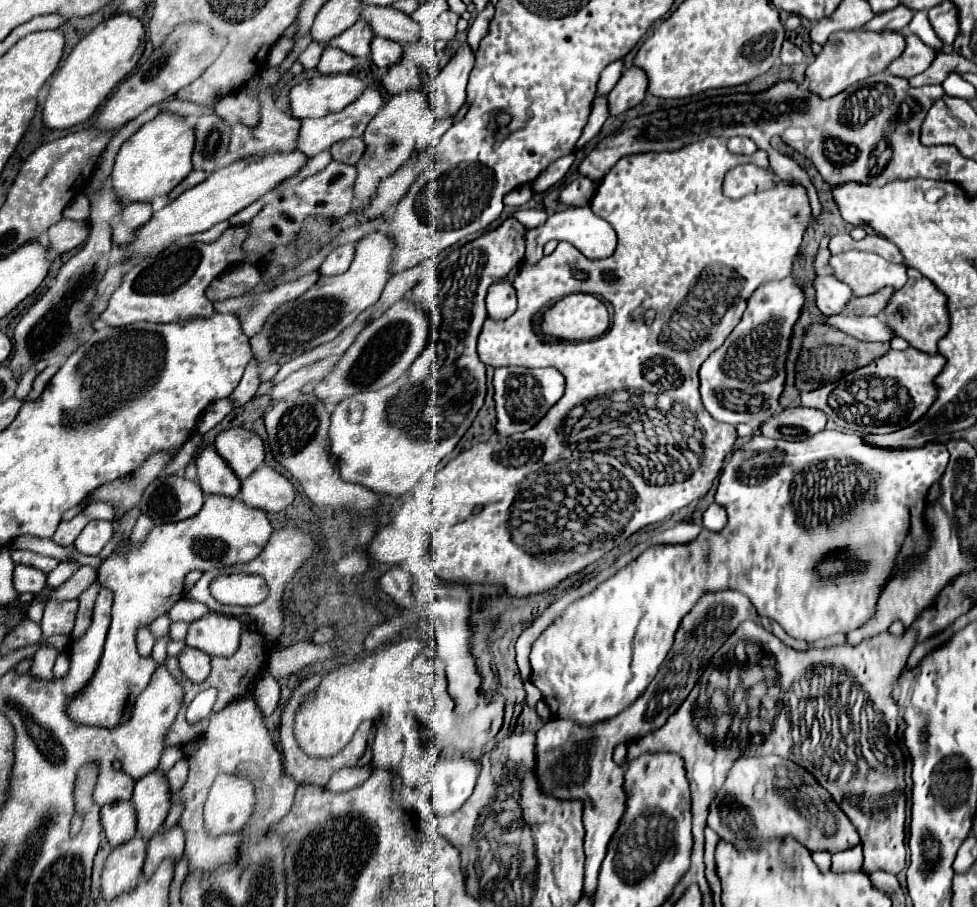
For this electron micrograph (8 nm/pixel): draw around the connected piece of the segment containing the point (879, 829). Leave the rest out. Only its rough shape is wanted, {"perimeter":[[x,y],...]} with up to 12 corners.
{"perimeter":[[905,798],[885,814],[839,805],[861,836],[863,872],[905,868]]}

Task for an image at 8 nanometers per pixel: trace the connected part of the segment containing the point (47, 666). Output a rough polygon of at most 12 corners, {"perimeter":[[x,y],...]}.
{"perimeter":[[49,644],[35,652],[31,674],[53,680],[59,650]]}

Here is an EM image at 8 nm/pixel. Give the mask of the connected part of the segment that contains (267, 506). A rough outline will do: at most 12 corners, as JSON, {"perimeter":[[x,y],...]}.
{"perimeter":[[263,464],[241,484],[251,508],[281,512],[295,488]]}

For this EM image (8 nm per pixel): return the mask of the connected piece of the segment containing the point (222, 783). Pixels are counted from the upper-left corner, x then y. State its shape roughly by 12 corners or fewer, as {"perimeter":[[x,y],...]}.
{"perimeter":[[219,774],[205,804],[207,828],[245,834],[251,780]]}

